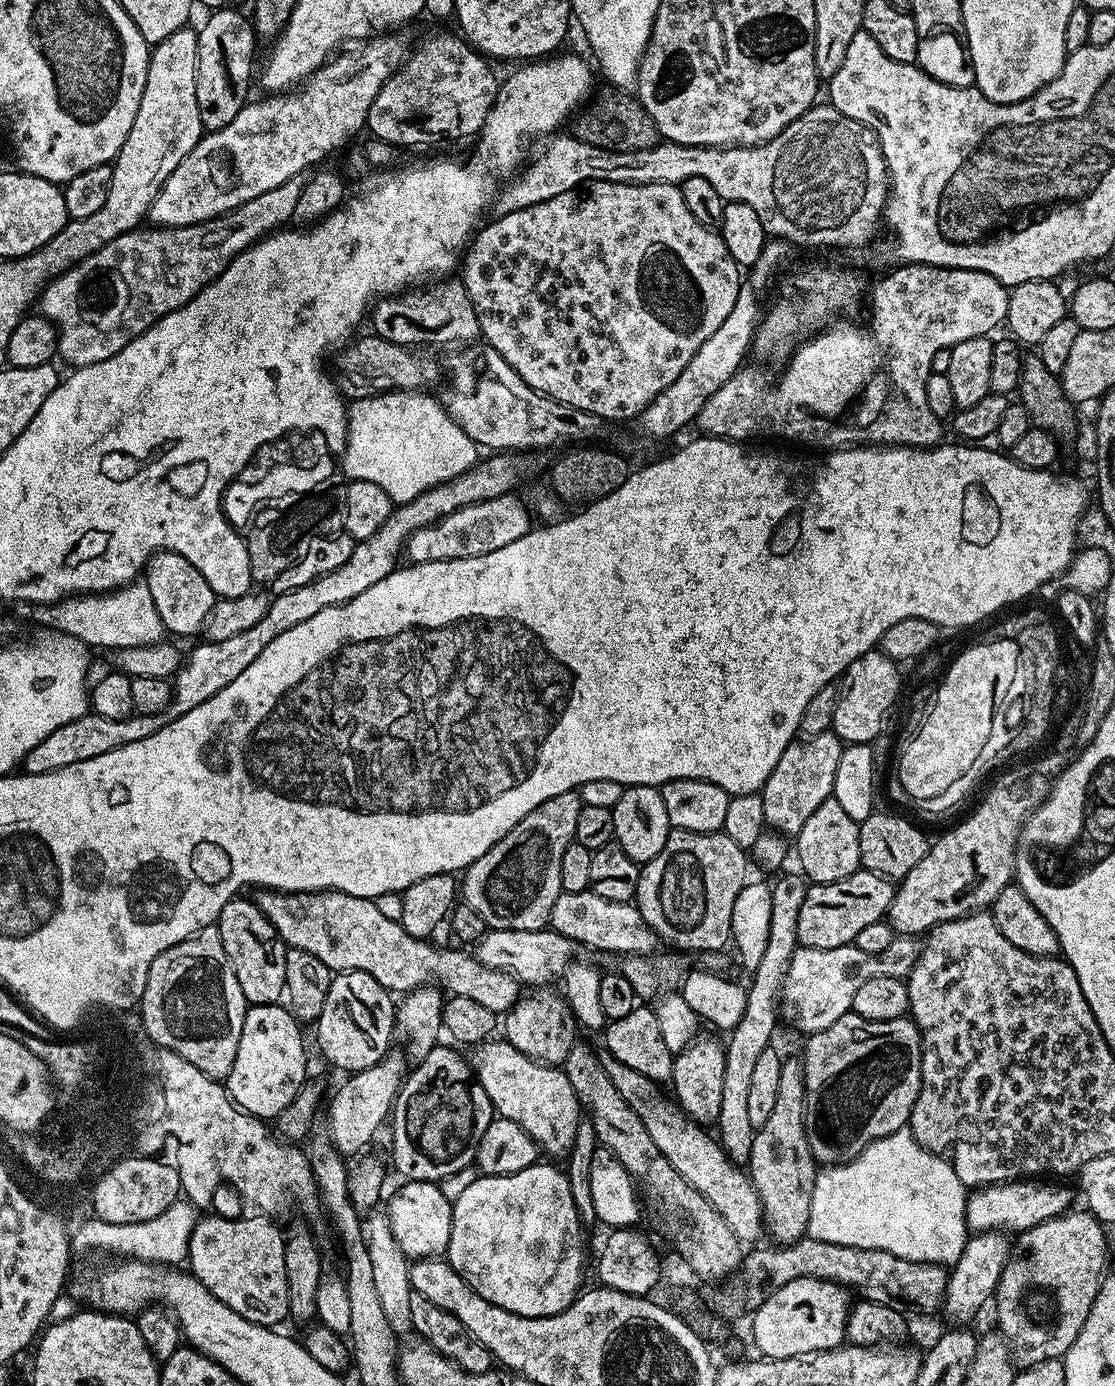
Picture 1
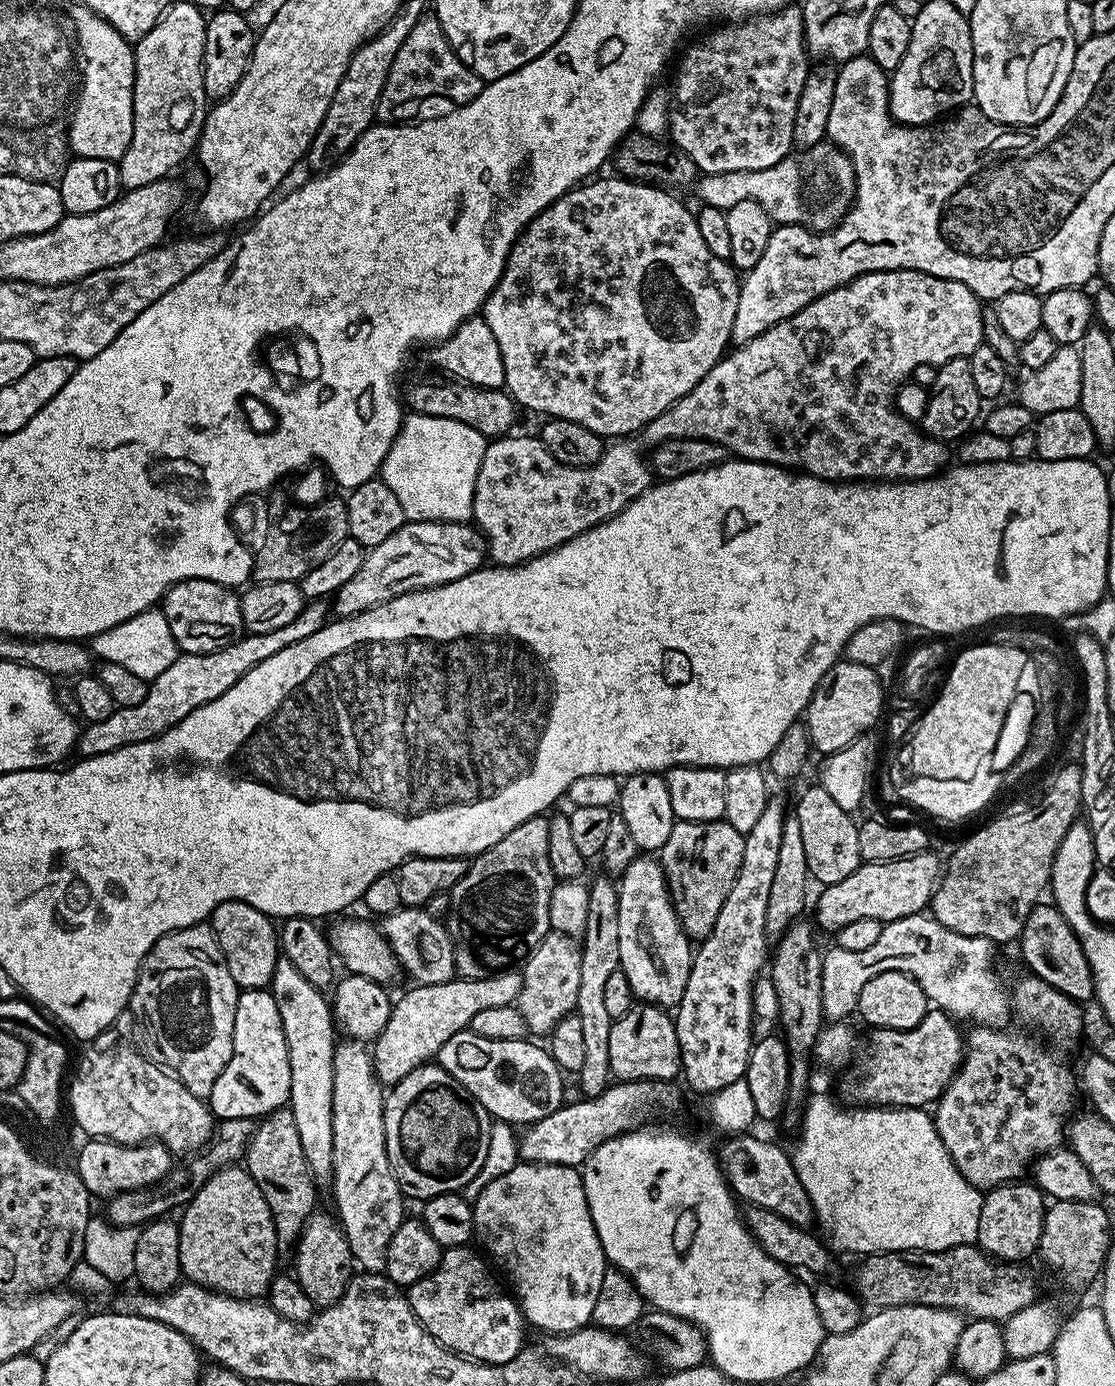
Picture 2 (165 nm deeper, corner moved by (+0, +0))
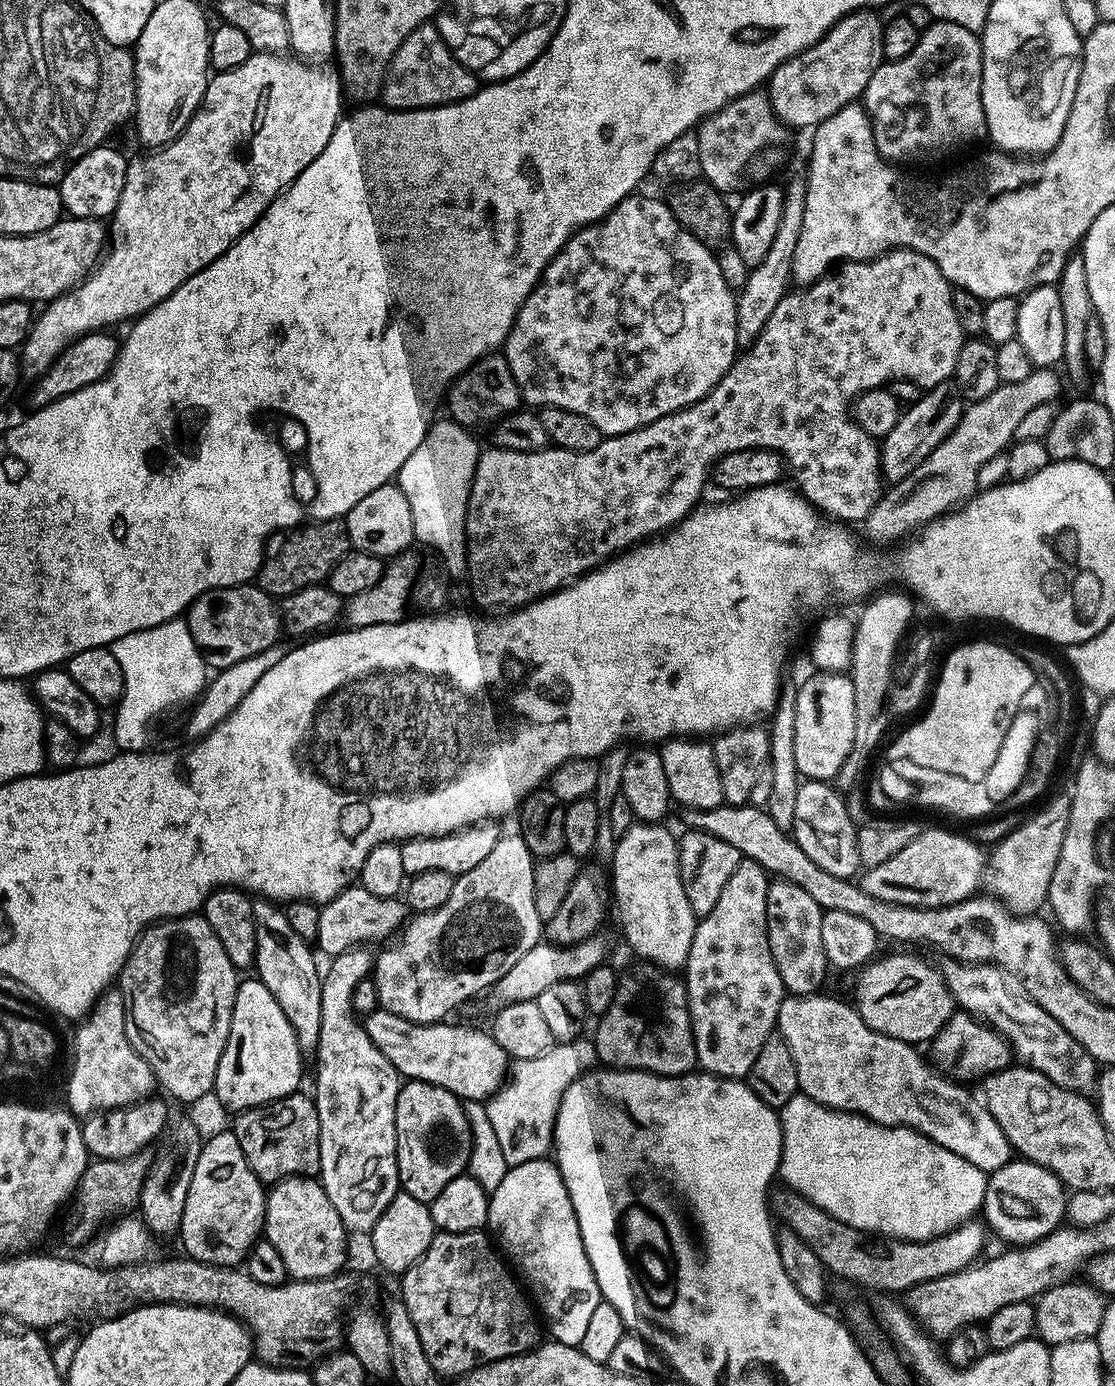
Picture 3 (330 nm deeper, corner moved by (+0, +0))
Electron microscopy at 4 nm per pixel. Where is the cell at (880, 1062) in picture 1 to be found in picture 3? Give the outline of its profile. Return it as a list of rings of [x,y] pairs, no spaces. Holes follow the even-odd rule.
[[[963,1010],[953,1011],[951,1018],[942,1026],[939,1034],[930,1041],[932,1056],[930,1060],[945,1076],[957,1082],[969,1082],[977,1076],[991,1076],[1013,1063],[1014,1053],[1008,1041],[996,1031],[988,1027],[983,1020]]]

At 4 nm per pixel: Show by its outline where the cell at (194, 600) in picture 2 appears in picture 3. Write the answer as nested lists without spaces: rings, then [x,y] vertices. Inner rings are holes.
[[[252,582],[233,588],[215,588],[212,592],[202,594],[188,607],[186,619],[194,642],[204,654],[205,664],[212,670],[234,666],[234,662],[242,662],[244,658],[254,658],[256,654],[262,654],[264,650],[277,644],[282,636],[277,601]]]

